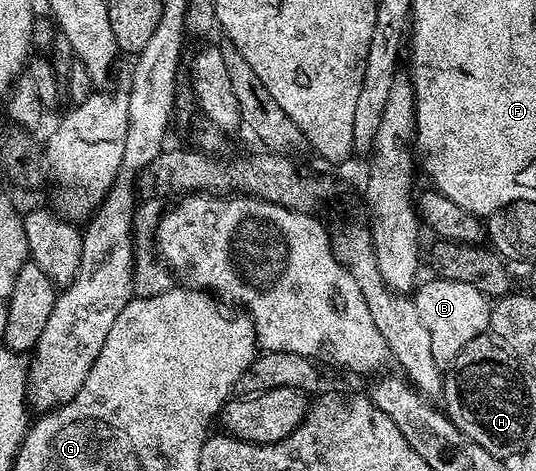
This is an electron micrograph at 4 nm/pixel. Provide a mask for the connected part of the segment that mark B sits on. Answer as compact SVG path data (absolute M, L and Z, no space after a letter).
M432 278L416 288L412 300L428 336L431 337L431 357L435 357L438 367L445 369L453 364L459 353L463 353L466 345L475 341L475 337L489 331L491 299L475 289L475 285L467 285L467 281Z

